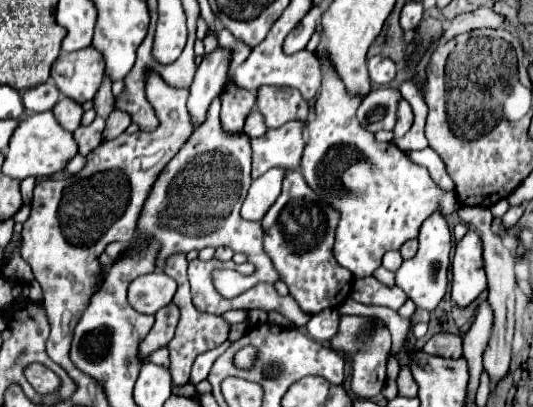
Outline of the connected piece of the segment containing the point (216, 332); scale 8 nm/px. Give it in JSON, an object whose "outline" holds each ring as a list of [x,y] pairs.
{"outline":[[[177,254],[177,256],[173,256],[173,258],[167,260],[165,274],[169,274],[179,284],[179,288],[175,292],[175,298],[173,298],[173,304],[179,306],[181,320],[179,320],[175,338],[169,342],[169,350],[171,350],[171,378],[173,378],[173,384],[181,388],[181,386],[189,384],[189,374],[191,374],[191,366],[193,366],[195,358],[199,354],[203,354],[205,350],[211,350],[211,348],[215,348],[215,346],[219,346],[219,344],[223,344],[227,340],[229,324],[223,318],[219,318],[219,316],[201,314],[193,306],[191,294],[189,294],[189,280],[187,280],[187,260],[185,260],[183,254]]]}

